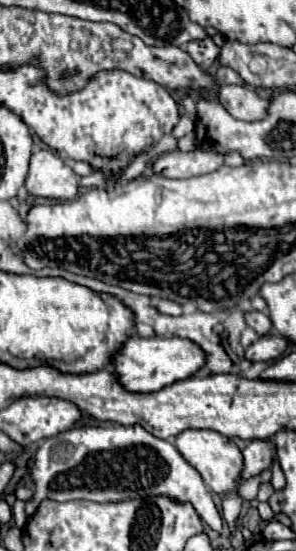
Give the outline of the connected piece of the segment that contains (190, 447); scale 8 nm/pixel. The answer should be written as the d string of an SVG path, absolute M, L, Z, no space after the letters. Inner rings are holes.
M186 430L176 438L176 448L186 458L186 462L200 472L202 480L210 486L210 490L214 490L220 496L238 490L244 458L238 446L230 438L222 436L216 430Z

